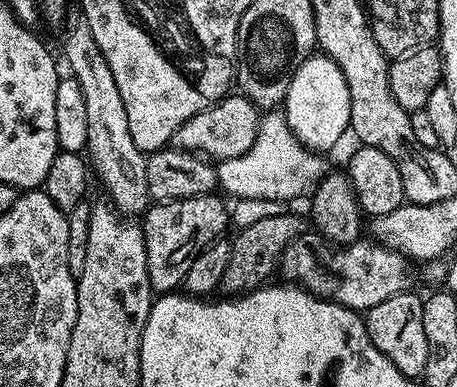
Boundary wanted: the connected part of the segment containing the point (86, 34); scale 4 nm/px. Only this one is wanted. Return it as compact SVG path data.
M72 17L67 20L67 27L68 32L64 35L64 59L72 70L69 71L71 78L78 81L82 97L86 101L86 155L95 178L96 175L100 178L105 193L112 198L109 199L111 206L121 215L143 216L150 206L146 181L148 155L140 151L138 145L134 145L134 137L130 137L130 121L126 105L122 105L122 93L118 93L114 73L110 73L110 65L106 65L106 57L102 57L102 49L98 49L98 41L94 41L90 25L83 17Z

